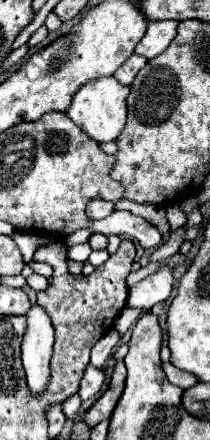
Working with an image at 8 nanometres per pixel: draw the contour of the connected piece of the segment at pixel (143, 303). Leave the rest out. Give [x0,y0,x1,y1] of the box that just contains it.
[128,268,172,310]

